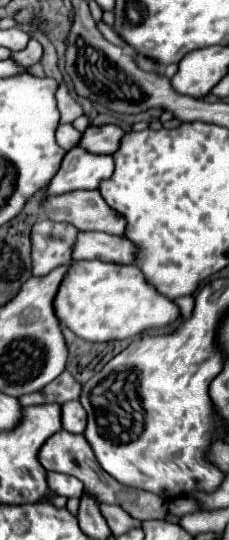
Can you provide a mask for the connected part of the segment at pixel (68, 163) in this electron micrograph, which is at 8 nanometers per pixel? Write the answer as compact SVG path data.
M70 149L62 161L60 171L54 175L48 195L60 195L76 189L98 189L102 179L114 173L112 155L96 155L84 149Z

